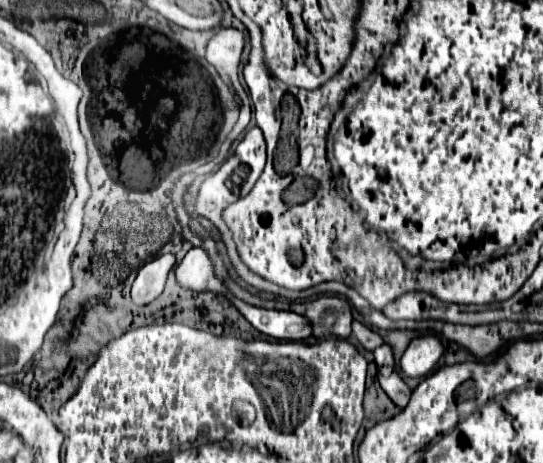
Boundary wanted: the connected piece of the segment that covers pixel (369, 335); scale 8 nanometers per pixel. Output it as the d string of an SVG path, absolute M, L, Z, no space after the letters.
M352 322L352 330L354 330L354 336L358 338L358 342L366 348L366 350L376 350L378 346L382 346L384 344L384 340L372 330L372 328L368 328L366 324L362 324L362 322Z

